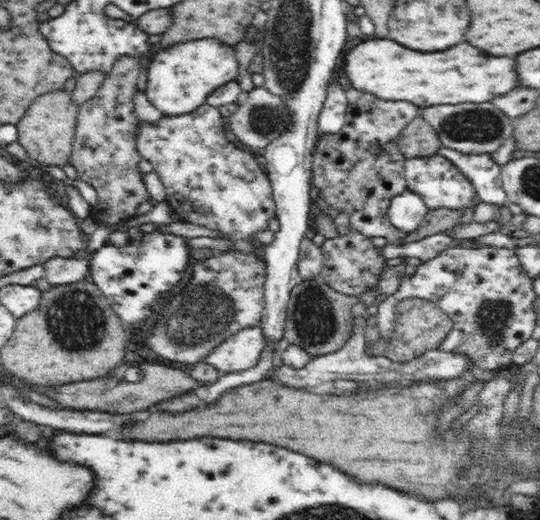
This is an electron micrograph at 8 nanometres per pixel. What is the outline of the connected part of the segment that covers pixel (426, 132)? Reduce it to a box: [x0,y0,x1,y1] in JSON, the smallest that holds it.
[396,116,443,159]

